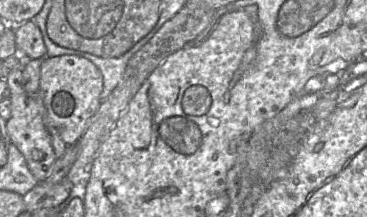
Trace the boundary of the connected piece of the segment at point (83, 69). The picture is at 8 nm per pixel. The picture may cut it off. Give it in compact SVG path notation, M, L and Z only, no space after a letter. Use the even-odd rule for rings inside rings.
M62 54L43 59L39 91L49 118L67 145L77 144L82 137L88 125L88 120L97 112L101 104L103 85L104 80L100 69L83 56Z

